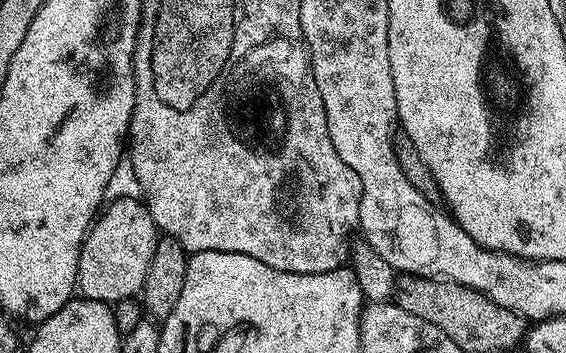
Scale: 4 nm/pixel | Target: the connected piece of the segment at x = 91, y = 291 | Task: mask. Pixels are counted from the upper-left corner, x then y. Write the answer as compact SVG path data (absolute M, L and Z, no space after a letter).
M142 199L108 203L83 239L75 279L78 295L112 306L130 296L138 297L143 291L156 239L155 223Z

